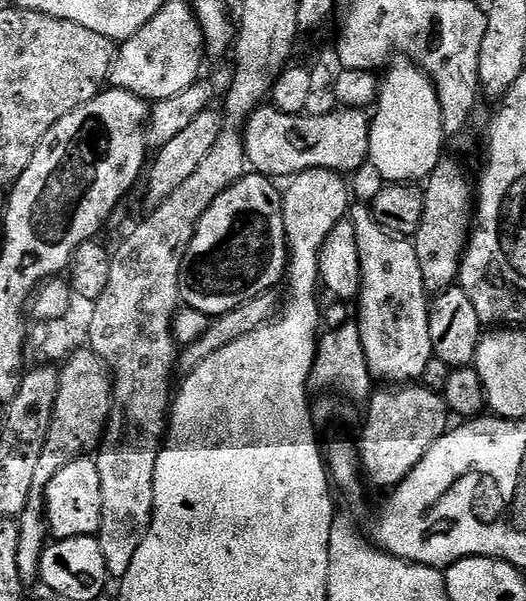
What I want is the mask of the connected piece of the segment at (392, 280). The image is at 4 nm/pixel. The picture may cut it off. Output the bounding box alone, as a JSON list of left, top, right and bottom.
[349,204,435,383]

